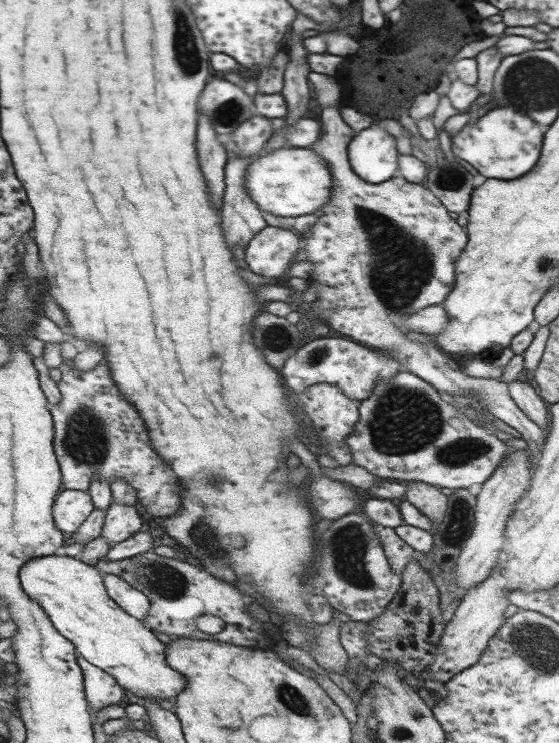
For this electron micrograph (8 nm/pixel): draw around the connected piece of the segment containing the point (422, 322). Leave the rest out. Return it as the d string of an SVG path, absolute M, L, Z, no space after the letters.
M433 305L414 312L410 317L398 319L398 326L420 334L435 336L448 326L448 314L441 305Z

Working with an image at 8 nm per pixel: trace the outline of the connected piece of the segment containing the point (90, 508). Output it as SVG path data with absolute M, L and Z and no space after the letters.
M70 490L57 496L54 514L57 525L66 533L78 532L97 509L90 491Z

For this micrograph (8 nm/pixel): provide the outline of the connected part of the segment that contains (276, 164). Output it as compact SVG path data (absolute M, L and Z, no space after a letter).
M285 146L278 150L270 150L263 156L257 157L248 171L248 192L252 195L252 200L258 202L258 206L266 212L277 217L299 217L304 214L316 214L316 210L325 207L332 199L333 174L330 173L329 164L312 149L302 147Z

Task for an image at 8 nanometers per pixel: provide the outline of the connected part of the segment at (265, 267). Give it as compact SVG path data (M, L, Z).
M268 225L247 249L250 269L270 278L286 274L301 249L301 240L295 231Z

